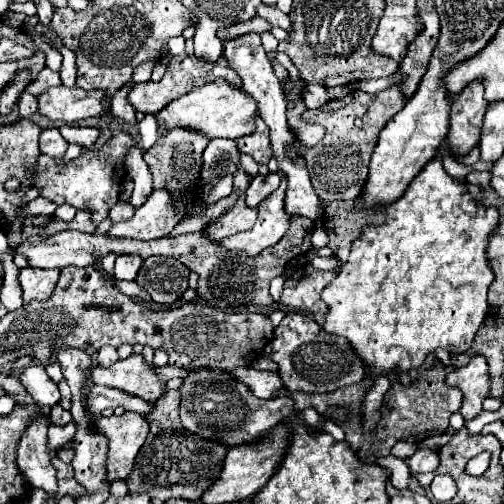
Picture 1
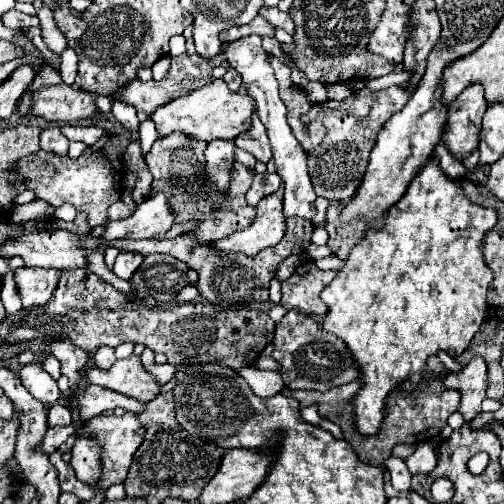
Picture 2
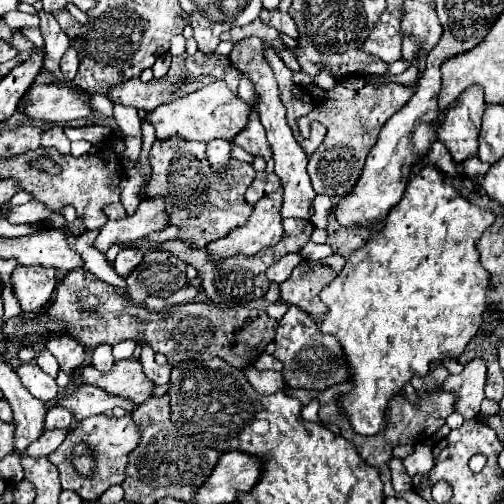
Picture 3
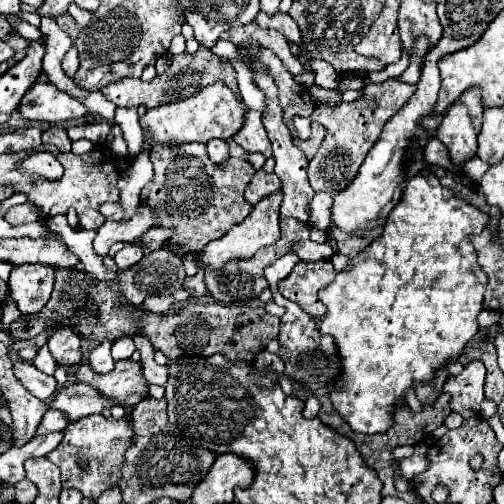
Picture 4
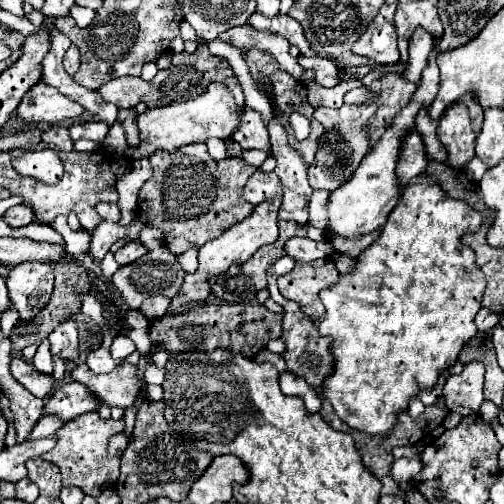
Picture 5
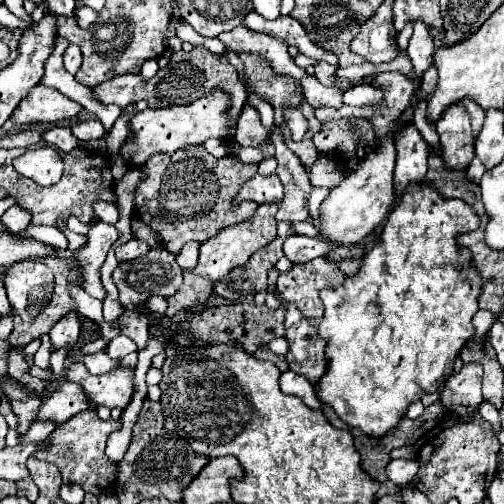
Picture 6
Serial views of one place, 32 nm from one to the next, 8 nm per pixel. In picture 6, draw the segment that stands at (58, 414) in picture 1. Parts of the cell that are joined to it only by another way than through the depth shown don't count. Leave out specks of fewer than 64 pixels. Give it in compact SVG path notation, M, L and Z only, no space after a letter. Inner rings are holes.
M42 420L42 422L34 422L32 428L28 430L28 434L22 438L22 444L30 444L30 442L38 442L38 440L46 440L54 428L58 424L56 422L50 422L50 420Z

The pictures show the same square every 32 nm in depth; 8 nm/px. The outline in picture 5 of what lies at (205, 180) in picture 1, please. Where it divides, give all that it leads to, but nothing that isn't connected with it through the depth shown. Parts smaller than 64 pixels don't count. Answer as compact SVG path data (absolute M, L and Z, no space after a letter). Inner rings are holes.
M212 138L212 140L208 140L206 144L208 144L208 154L212 156L212 160L218 162L218 160L228 158L228 152L226 152L226 144L224 144L224 140Z

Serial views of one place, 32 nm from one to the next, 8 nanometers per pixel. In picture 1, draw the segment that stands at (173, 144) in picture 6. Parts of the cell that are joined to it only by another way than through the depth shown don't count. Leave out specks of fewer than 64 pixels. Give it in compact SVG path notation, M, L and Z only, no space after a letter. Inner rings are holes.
M218 78L170 102L164 110L156 114L156 120L158 124L164 124L168 130L182 126L182 128L192 128L196 132L202 132L208 138L234 138L236 140L240 136L248 136L254 132L256 116L258 116L256 100L252 100L252 96L248 96L248 92L244 92L242 88L234 88L226 80Z

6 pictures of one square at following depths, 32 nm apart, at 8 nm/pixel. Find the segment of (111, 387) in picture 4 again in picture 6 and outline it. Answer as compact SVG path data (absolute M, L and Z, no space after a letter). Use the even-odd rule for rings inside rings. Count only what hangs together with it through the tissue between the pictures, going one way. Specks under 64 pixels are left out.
M74 362L68 368L66 378L80 384L96 406L124 410L134 396L134 368L128 366L116 366L108 374L92 376L86 372L82 362Z

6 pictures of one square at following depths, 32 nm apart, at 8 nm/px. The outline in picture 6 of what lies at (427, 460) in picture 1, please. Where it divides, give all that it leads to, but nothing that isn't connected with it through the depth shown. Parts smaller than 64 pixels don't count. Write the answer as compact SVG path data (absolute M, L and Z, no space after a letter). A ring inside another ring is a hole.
M392 460L392 462L388 464L386 472L388 472L388 478L390 478L394 484L402 486L402 484L408 484L408 482L416 476L416 472L418 472L418 462L416 462L416 460Z

